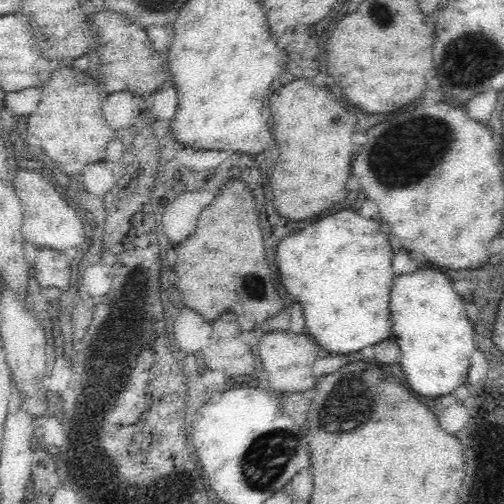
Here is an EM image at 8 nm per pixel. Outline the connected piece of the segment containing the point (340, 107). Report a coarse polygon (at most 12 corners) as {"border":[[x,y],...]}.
{"border":[[306,77],[270,96],[276,212],[346,198],[356,118]]}

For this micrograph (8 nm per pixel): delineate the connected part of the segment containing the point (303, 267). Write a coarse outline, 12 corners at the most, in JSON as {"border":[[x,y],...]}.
{"border":[[340,210],[276,248],[323,353],[393,336],[392,248]]}

